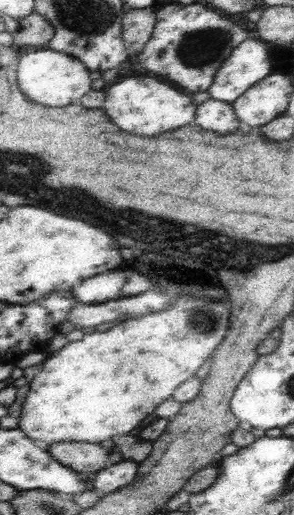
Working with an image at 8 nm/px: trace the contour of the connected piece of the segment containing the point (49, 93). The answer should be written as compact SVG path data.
M44 48L20 56L18 84L30 100L56 108L60 104L78 104L80 102L80 98L90 90L90 82L92 82L90 72L91 70L88 70L88 67L78 58L65 52Z

